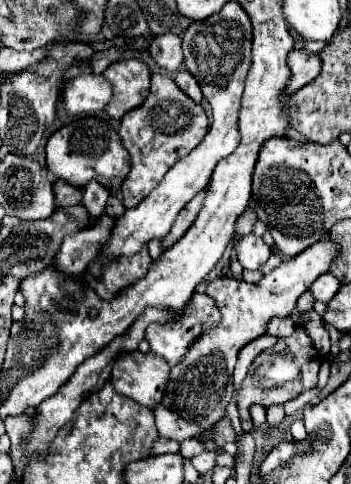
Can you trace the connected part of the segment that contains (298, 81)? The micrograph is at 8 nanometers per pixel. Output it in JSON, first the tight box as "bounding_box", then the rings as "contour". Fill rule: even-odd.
{"bounding_box":[284,49,322,95],"contour":[[[294,49],[288,53],[288,67],[290,67],[290,79],[286,83],[284,95],[292,95],[298,89],[302,89],[306,83],[318,77],[322,61],[318,55],[306,53],[302,49]]]}

